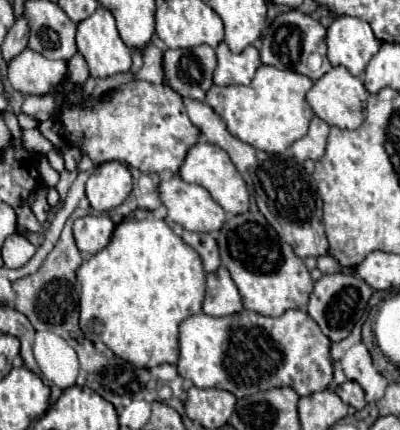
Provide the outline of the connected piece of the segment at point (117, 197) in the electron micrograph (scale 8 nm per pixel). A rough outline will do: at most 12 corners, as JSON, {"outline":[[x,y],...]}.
{"outline":[[120,161],[96,167],[86,197],[96,211],[118,207],[132,189]]}

